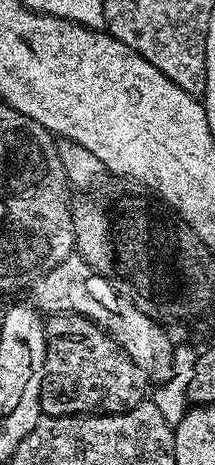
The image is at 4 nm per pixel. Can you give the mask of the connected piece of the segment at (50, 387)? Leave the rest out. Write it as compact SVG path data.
M52 314L46 318L46 363L42 373L42 391L40 392L40 408L45 417L68 416L69 414L123 414L136 408L147 397L148 383L143 378L140 368L130 359L126 350L99 323L86 318L83 314Z

